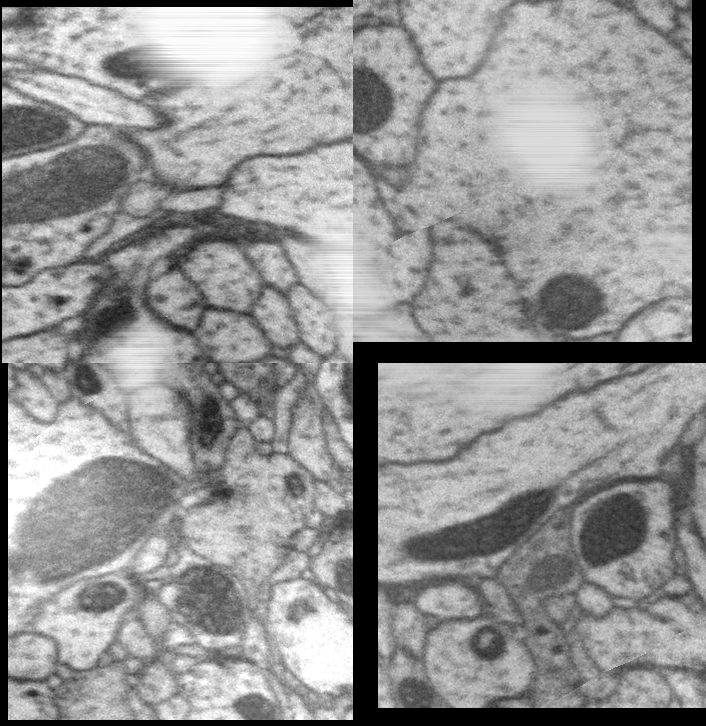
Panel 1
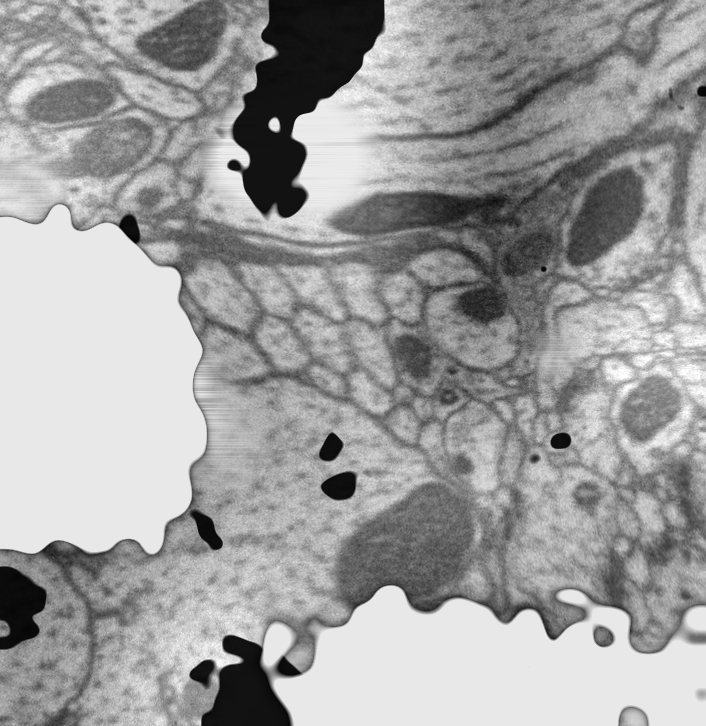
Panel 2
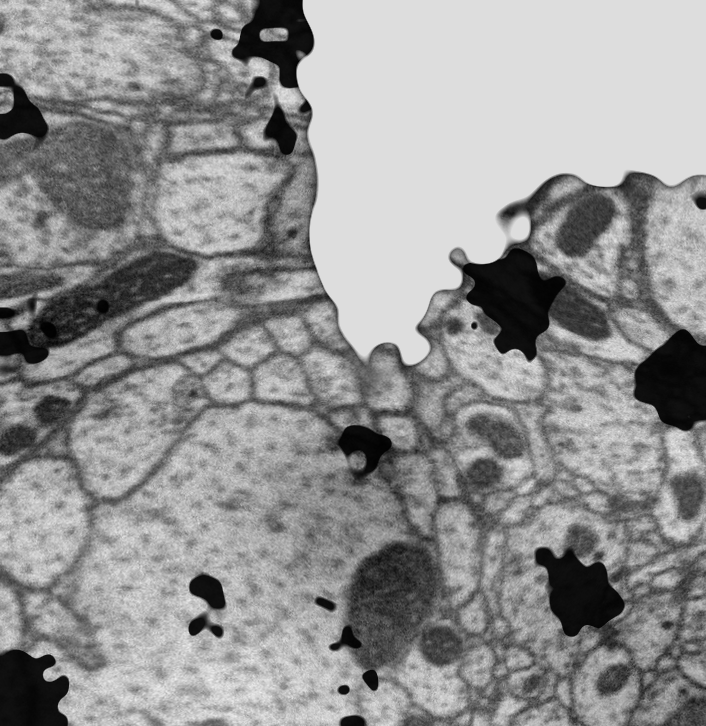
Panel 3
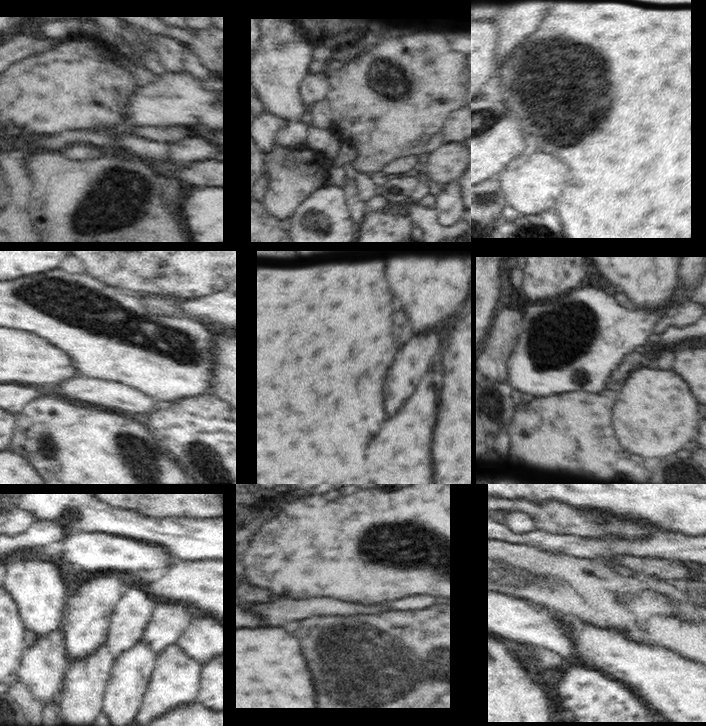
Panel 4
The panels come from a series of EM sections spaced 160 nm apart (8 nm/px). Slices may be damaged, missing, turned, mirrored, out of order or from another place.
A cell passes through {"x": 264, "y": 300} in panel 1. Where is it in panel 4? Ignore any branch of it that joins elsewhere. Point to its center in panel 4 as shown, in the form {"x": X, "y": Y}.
{"x": 174, "y": 680}

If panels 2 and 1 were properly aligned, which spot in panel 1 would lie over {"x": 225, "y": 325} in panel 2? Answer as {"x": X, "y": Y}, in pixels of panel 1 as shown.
{"x": 230, "y": 322}

